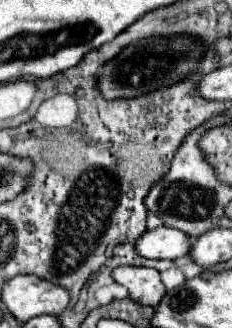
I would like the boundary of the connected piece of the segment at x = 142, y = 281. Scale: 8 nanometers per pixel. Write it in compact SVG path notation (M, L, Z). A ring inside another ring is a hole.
M117 266L113 270L113 280L129 290L129 298L133 298L141 306L157 306L165 296L165 286L161 284L159 272L155 268L135 268L135 266Z

